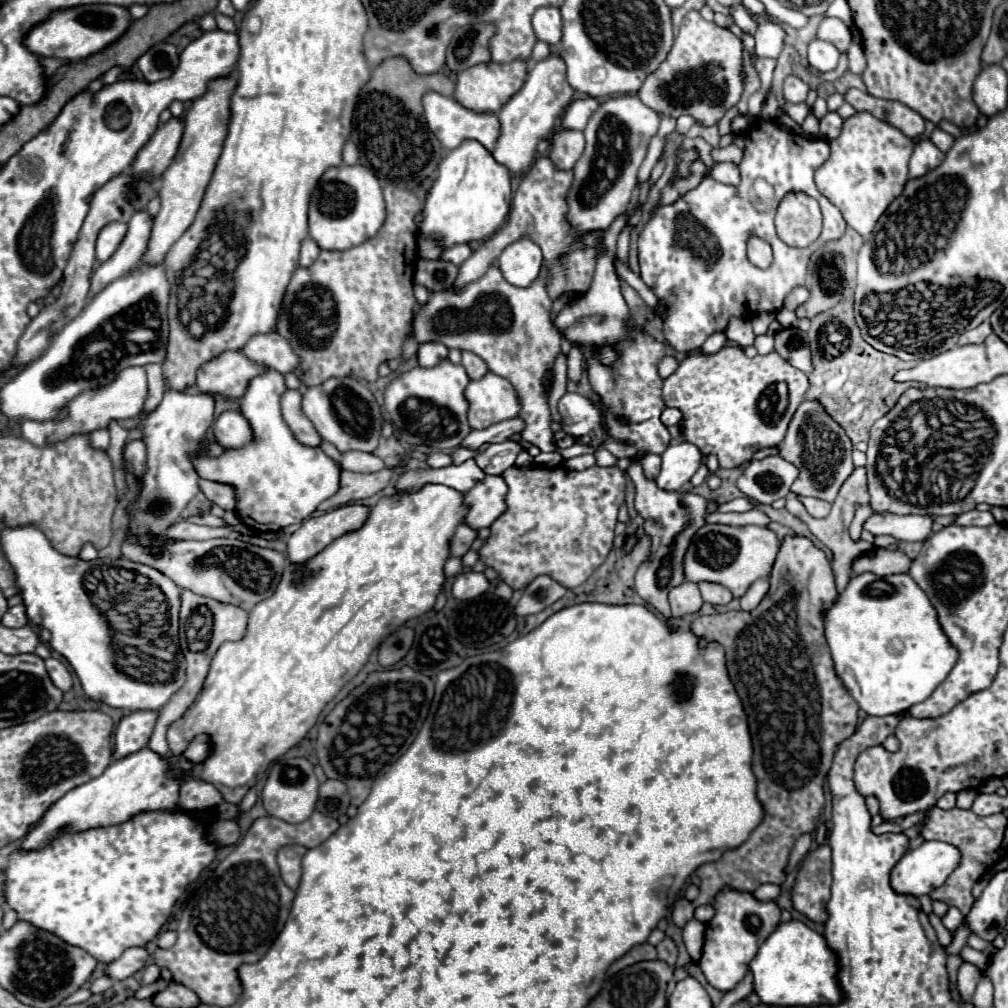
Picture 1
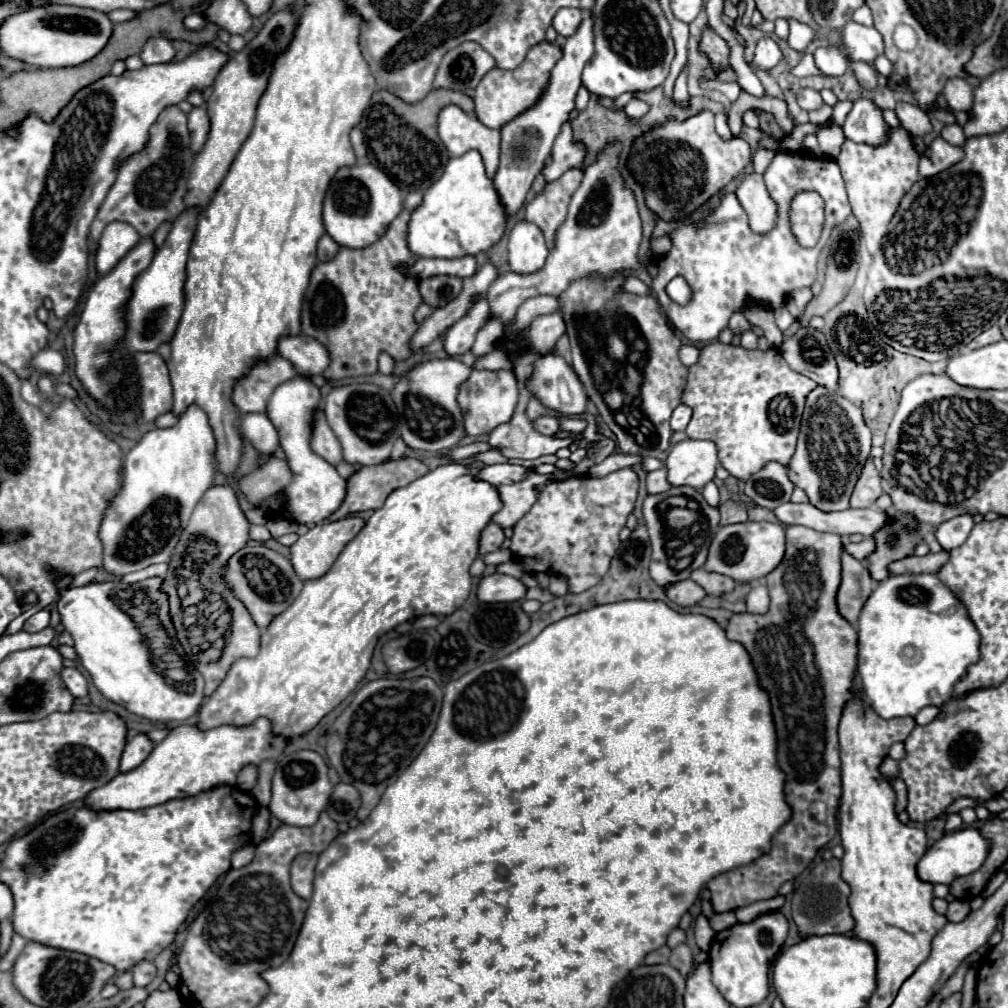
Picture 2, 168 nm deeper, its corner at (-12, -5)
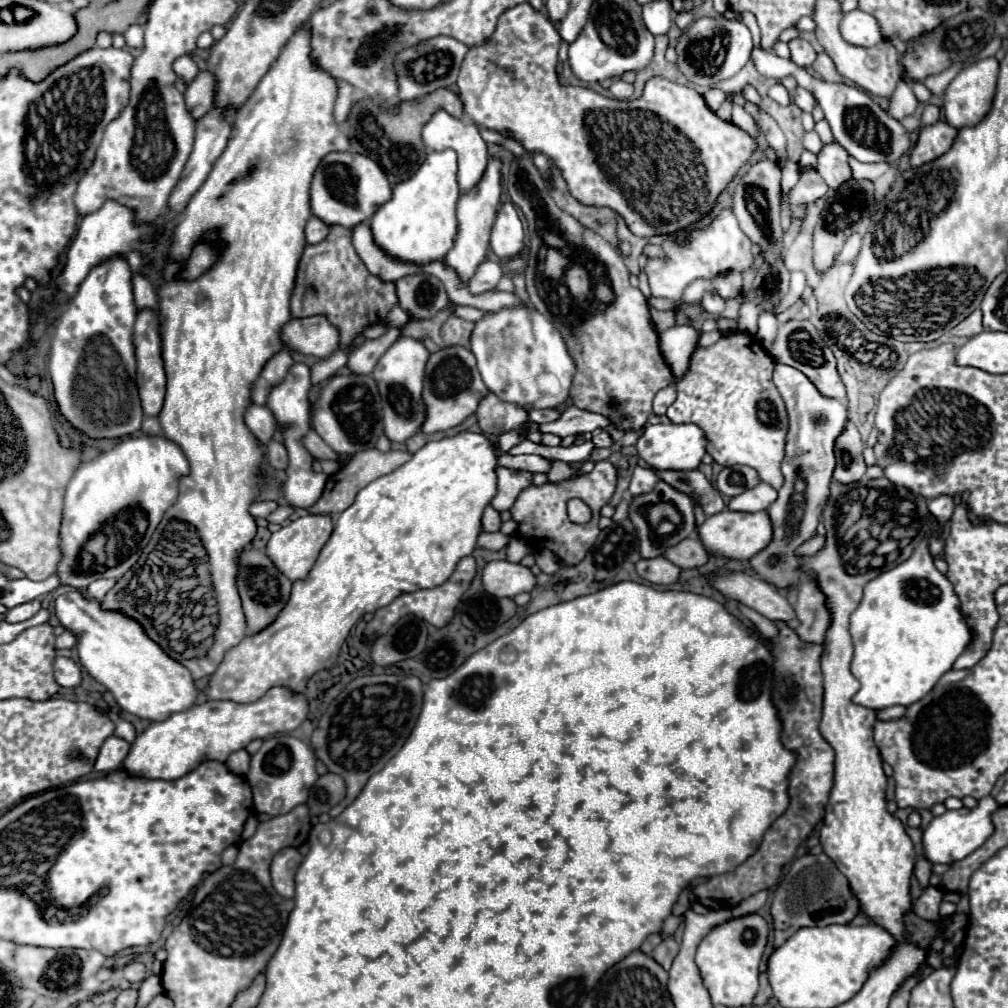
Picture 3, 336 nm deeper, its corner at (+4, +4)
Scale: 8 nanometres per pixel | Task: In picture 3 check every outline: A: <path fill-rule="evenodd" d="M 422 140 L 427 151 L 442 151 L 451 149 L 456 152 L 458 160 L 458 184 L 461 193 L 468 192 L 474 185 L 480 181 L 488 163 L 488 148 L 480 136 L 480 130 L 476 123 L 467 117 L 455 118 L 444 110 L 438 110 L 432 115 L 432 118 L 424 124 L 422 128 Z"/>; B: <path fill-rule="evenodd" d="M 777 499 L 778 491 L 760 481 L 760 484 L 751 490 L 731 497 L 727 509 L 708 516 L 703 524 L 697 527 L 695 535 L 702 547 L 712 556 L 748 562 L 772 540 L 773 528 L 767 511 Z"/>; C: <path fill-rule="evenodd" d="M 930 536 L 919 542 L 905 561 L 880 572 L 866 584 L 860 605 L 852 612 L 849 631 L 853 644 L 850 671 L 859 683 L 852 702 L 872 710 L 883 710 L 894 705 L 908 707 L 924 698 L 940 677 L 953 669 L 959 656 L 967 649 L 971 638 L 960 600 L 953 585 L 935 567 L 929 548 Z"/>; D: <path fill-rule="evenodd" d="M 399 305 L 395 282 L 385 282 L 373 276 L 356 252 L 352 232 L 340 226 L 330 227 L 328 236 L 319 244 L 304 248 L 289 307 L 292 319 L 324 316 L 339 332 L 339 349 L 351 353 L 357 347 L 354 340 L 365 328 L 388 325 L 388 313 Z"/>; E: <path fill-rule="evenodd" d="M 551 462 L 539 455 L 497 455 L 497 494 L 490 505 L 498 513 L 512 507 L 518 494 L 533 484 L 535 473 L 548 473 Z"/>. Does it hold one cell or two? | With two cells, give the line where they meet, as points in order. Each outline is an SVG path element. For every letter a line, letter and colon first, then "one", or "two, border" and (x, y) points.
A: one
B: two, border (727, 509), (749, 512), (766, 511)
C: one
D: one
E: two, border (497, 467), (522, 469), (533, 474)

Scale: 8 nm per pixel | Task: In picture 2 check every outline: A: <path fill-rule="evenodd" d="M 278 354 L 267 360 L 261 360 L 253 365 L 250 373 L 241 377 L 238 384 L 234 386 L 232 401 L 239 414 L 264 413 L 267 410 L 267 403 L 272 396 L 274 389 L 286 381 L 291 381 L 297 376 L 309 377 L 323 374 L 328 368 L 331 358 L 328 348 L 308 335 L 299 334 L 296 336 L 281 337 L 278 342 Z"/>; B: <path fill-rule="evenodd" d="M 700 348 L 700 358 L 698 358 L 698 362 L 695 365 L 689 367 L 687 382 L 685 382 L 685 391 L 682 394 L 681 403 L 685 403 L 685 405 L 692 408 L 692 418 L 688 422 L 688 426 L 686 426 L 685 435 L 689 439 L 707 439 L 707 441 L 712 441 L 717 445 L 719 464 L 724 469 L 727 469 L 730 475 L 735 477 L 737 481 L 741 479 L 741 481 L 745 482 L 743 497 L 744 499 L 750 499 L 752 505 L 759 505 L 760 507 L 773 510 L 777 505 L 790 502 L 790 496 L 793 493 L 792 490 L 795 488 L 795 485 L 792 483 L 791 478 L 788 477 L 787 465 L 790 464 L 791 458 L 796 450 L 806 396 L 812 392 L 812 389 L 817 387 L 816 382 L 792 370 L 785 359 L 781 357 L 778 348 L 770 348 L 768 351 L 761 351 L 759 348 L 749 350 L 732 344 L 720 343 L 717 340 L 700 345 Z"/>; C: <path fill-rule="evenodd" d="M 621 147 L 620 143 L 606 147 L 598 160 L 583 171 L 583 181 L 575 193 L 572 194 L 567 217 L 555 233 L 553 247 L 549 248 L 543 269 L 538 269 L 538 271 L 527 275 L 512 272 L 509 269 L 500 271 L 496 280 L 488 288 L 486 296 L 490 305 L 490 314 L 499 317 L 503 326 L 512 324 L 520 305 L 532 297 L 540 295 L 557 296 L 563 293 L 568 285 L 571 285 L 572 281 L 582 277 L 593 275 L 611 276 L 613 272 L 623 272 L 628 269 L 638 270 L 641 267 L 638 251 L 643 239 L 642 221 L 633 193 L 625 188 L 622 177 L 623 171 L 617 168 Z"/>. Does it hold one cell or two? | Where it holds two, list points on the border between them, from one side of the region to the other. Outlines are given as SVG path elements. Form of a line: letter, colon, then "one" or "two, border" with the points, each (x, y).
A: two, border (278, 354), (291, 363), (298, 375)
B: two, border (786, 466), (778, 461), (769, 461), (744, 481)
C: one

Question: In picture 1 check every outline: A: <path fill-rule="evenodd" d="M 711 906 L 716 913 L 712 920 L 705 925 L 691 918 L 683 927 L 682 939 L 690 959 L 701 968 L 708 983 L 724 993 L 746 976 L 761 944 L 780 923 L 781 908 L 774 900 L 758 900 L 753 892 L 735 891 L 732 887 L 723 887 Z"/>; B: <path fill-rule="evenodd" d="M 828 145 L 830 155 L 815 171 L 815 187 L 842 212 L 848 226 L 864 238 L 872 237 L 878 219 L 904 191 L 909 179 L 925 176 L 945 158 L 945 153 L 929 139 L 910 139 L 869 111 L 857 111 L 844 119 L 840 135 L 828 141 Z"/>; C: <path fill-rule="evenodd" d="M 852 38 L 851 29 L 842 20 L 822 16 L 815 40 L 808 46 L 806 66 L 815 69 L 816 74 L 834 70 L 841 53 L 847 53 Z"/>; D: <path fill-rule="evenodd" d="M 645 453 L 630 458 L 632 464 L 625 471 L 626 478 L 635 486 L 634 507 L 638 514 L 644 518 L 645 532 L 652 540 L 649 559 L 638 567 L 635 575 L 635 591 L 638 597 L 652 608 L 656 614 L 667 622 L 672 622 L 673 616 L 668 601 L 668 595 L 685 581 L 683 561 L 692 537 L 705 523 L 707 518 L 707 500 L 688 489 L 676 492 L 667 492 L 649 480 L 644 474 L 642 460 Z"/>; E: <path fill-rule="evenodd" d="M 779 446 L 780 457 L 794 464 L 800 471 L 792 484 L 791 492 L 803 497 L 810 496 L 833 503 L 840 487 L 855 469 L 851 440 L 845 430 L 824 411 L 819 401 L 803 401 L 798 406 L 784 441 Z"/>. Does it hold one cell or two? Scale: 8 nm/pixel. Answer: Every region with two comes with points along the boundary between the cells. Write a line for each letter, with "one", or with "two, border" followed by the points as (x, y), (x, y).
A: two, border (705, 925), (703, 946), (697, 963)
B: two, border (916, 140), (908, 161), (907, 176), (909, 178)
C: two, border (815, 39), (830, 42), (841, 52)
D: one
E: one

